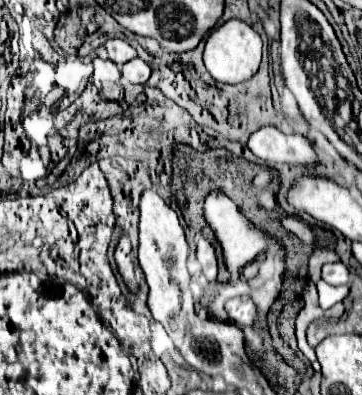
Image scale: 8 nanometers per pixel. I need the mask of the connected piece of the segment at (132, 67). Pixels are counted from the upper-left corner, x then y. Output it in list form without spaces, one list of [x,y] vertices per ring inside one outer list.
[[[134,58],[122,66],[122,78],[124,82],[130,82],[130,84],[146,84],[150,74],[152,74],[150,66],[140,58]]]

